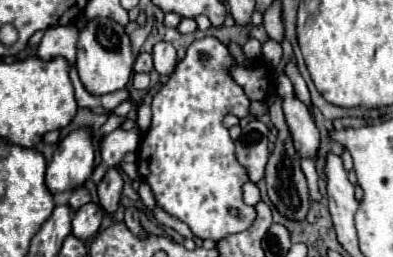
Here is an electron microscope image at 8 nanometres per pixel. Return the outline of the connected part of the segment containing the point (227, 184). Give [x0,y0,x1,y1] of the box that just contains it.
[137,37,257,241]

